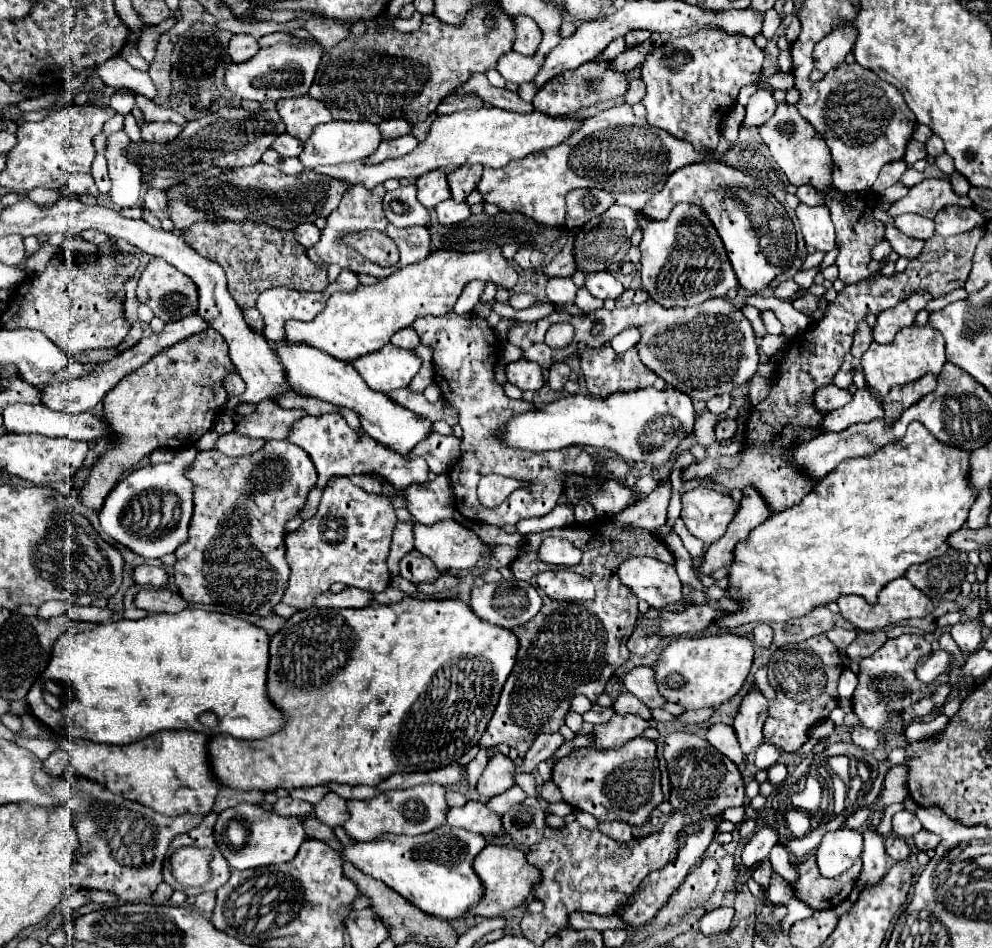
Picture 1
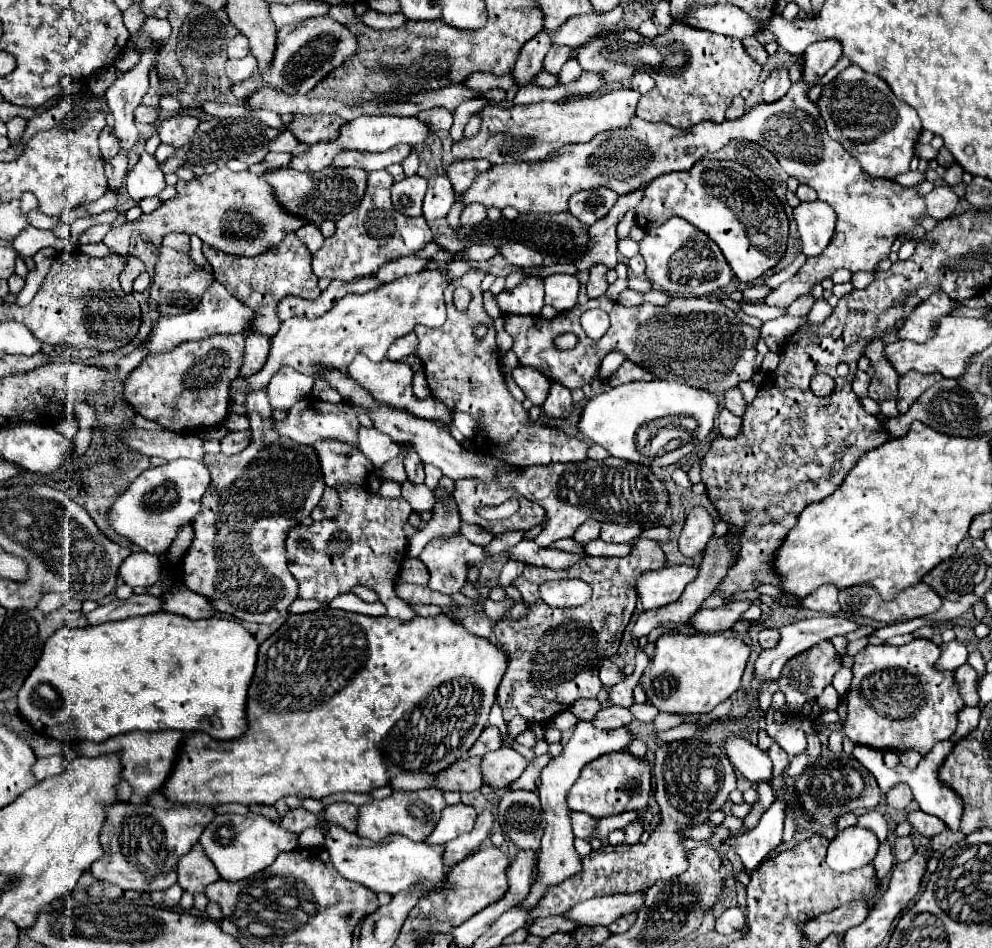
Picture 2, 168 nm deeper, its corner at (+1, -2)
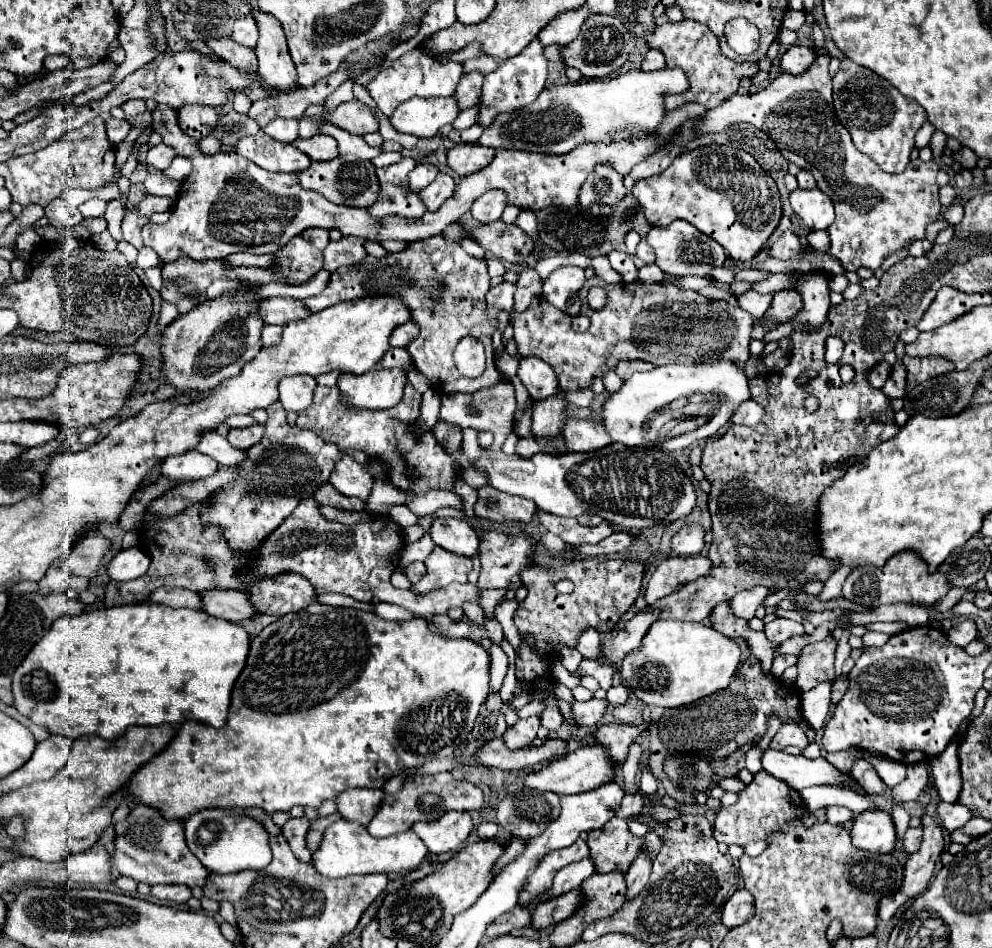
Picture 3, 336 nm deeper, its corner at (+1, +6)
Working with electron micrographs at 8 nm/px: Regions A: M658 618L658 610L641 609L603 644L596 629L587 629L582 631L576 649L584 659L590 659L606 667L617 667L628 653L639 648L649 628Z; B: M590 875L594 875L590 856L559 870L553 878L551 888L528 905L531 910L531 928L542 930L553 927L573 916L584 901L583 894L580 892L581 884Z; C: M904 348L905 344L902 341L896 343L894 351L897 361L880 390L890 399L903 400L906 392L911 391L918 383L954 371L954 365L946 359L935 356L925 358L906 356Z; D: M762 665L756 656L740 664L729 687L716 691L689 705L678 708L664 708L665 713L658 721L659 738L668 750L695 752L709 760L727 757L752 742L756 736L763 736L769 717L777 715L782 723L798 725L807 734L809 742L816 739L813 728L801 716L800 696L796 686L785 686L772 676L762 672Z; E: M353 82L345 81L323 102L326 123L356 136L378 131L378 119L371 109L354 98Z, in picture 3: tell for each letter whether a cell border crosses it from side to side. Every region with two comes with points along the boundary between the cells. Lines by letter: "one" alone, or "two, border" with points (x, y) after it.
A: two, border (602, 644), (602, 654), (616, 665)
B: two, border (579, 889), (571, 889), (552, 898), (550, 897), (531, 910)
C: two, border (905, 356), (901, 360), (905, 368), (906, 391)
D: one
E: two, border (353, 98), (339, 104), (325, 109)

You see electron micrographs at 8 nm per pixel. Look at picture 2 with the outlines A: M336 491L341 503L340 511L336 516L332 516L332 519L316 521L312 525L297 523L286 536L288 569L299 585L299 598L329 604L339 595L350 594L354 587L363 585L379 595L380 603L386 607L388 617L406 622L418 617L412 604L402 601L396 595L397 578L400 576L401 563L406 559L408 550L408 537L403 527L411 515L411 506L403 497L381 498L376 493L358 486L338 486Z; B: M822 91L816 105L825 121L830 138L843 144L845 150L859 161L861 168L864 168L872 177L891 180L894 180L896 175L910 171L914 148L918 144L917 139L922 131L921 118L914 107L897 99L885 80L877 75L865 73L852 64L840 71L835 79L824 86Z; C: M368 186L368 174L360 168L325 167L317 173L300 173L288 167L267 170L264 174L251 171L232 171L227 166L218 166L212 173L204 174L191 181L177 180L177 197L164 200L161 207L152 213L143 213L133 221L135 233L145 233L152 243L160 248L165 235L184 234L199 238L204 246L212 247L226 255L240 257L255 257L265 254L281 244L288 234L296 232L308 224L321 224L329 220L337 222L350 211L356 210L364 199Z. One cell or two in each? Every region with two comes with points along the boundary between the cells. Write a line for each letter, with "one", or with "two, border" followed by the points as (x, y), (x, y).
A: one
B: one
C: two, border (264, 174), (263, 176), (274, 191), (276, 199), (287, 210), (302, 215), (310, 223)

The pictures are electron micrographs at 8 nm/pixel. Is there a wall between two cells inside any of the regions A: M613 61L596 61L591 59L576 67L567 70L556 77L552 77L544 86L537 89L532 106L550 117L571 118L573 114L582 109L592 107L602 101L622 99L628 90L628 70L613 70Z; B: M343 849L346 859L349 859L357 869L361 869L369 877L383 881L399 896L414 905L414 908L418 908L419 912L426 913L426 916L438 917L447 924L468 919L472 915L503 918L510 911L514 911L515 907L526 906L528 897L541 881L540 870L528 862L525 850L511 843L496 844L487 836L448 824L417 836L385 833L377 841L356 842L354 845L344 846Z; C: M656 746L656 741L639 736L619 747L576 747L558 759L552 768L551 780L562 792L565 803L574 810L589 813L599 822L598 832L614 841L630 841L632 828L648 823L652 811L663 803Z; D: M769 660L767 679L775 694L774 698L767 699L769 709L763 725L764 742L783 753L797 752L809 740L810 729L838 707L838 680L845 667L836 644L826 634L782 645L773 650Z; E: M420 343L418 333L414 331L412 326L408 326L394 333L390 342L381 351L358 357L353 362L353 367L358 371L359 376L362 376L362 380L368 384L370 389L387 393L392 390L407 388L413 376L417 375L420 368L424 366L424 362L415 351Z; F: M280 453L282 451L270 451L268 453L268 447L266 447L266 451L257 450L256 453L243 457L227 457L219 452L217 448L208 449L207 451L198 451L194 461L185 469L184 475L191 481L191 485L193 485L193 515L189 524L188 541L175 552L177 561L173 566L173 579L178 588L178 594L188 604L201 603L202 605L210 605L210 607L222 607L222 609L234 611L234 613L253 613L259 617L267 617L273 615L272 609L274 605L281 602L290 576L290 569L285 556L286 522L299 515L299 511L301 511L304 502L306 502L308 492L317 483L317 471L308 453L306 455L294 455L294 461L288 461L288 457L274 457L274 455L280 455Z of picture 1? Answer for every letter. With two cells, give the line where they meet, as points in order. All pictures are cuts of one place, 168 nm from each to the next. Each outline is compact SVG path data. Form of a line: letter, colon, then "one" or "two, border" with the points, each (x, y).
A: one
B: two, border (489, 840), (473, 858), (473, 870), (484, 887), (484, 895), (469, 910), (473, 914)
C: two, border (599, 823), (622, 820), (631, 828)
D: one
E: two, border (388, 342), (392, 342), (401, 348), (414, 350)
F: one

